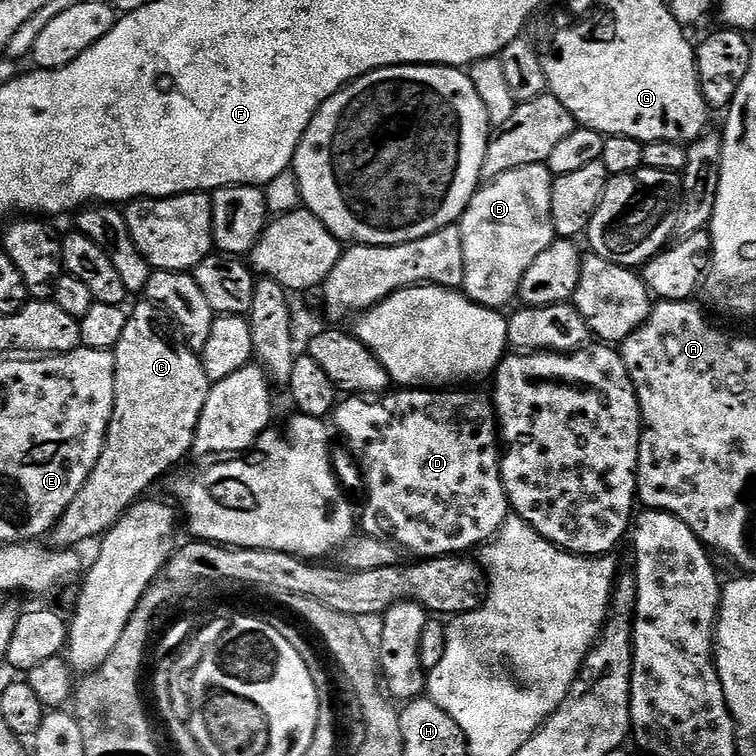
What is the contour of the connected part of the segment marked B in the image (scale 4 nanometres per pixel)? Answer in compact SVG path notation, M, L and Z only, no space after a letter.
M547 163L531 164L530 166L518 166L514 170L506 170L506 174L498 174L494 179L481 183L480 187L476 189L472 196L472 201L466 206L463 216L458 221L460 233L462 234L462 258L464 259L464 286L462 291L475 304L480 304L484 308L507 309L507 304L511 300L515 301L517 299L520 283L526 274L526 270L530 270L530 266L534 266L538 254L542 254L542 250L549 248L552 241L557 239L554 222L550 214L550 194L552 193L553 179L552 171L548 169Z

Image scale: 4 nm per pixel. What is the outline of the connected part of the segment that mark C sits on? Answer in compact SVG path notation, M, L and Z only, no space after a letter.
M141 302L136 309L131 309L128 312L128 321L126 322L126 330L122 330L122 338L116 343L114 349L116 358L116 377L114 378L114 410L110 418L110 426L106 434L106 442L102 446L102 454L98 458L98 462L94 466L94 470L90 474L90 478L86 478L86 482L82 486L82 490L78 490L78 494L74 494L74 502L70 502L70 506L66 506L66 510L62 514L62 518L56 523L55 528L50 533L50 540L53 540L55 547L60 550L69 550L75 544L84 544L87 540L95 541L97 538L103 537L104 533L109 532L110 529L120 521L120 517L145 495L144 492L156 479L159 478L163 472L168 472L180 459L185 455L186 457L191 453L192 443L196 437L196 427L200 421L202 410L206 406L206 398L208 397L208 389L210 381L206 370L204 369L203 359L197 353L193 352L183 339L178 335L177 329L174 327L173 321L161 309L154 304Z

